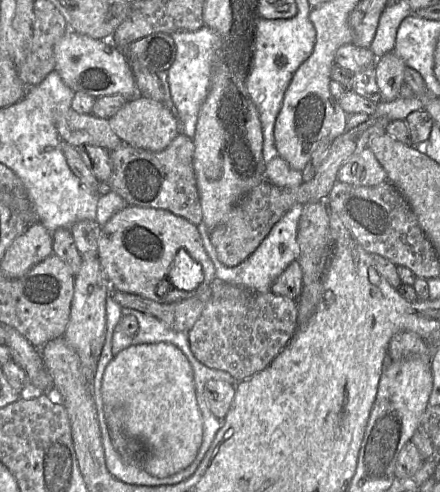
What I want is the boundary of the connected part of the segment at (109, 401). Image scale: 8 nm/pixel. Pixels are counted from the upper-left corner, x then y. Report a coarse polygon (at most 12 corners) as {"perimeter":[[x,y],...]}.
{"perimeter":[[159,342],[120,351],[101,392],[122,458],[171,476],[203,422],[192,367]]}

